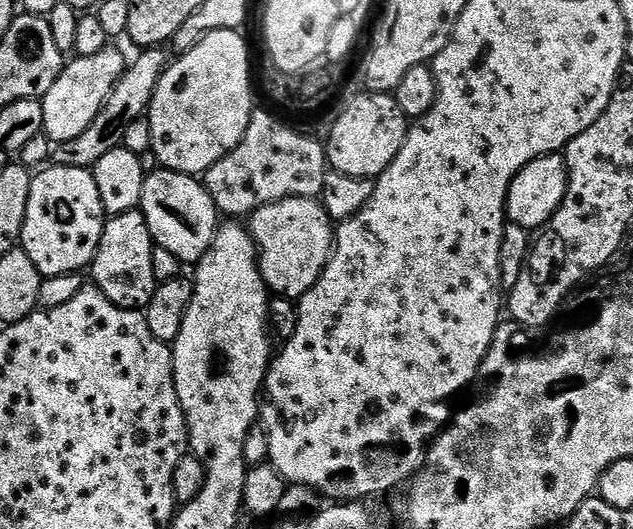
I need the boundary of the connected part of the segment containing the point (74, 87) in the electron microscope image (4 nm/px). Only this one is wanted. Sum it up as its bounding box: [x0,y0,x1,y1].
[44,47,126,143]

